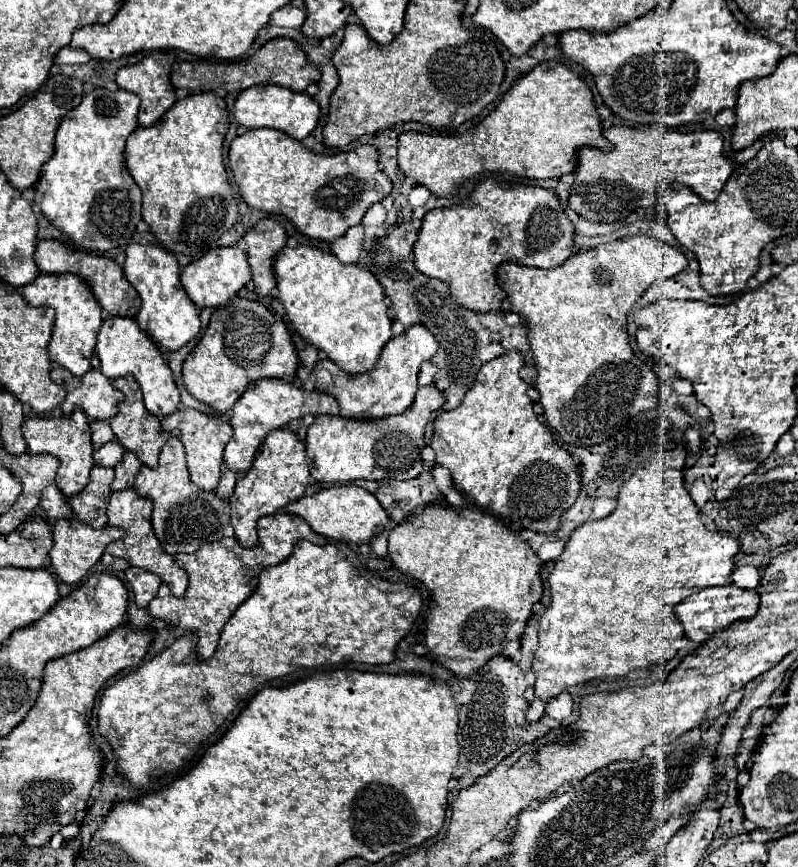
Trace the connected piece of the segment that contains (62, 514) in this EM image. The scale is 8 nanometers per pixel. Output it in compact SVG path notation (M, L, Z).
M49 485L41 495L41 507L51 521L71 519L71 509L67 507L65 495L57 489L57 485Z

